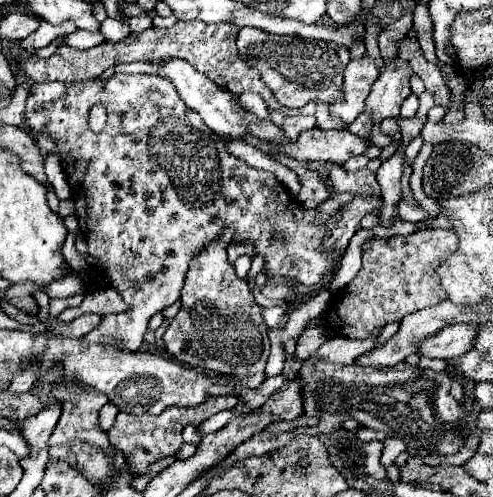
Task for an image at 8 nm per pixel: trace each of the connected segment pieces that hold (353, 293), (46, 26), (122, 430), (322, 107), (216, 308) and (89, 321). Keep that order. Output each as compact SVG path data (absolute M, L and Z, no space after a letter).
M419 230L409 236L367 240L359 274L341 290L337 302L330 304L324 319L339 336L369 338L373 330L389 322L401 322L411 312L439 304L447 298L447 292L441 290L435 270L451 252L457 252L457 234L453 230Z
M67 20L63 24L49 24L49 22L43 22L31 36L27 36L25 40L21 40L21 48L25 50L39 50L39 48L45 48L49 46L55 38L59 36L65 36L65 34L71 34L75 32L77 26L73 20Z
M215 396L215 398L205 400L199 406L191 406L191 408L179 408L179 406L165 408L159 416L153 416L153 414L135 416L135 414L119 412L117 418L115 418L115 424L107 432L107 436L109 436L109 442L117 450L121 450L125 456L129 456L129 470L133 474L145 474L153 462L177 454L177 450L183 444L181 432L183 432L183 428L187 424L195 424L197 426L197 424L201 424L203 420L207 420L209 416L213 416L213 414L217 414L221 410L235 408L237 402L239 402L237 396Z
M317 104L317 128L341 128L341 122L331 116L331 104Z
M211 244L191 264L181 292L181 310L165 330L163 342L165 352L175 360L223 376L235 376L247 388L257 388L265 380L265 362L269 356L267 326L247 282L239 280L227 262L225 244Z
M85 314L85 316L75 318L67 326L55 330L55 334L63 334L63 336L85 336L87 332L91 332L99 324L99 320L101 320L99 314Z

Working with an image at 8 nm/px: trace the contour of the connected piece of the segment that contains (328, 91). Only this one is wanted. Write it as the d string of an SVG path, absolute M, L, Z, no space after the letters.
M245 26L237 34L237 50L239 56L261 74L263 84L275 94L275 100L285 108L301 108L307 102L339 102L343 98L340 88L343 82L343 70L349 62L349 50L345 46L325 40L303 40L299 36L279 36L263 32L259 28Z

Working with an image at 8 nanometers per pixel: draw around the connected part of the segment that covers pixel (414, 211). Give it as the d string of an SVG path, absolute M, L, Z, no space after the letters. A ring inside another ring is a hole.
M399 200L397 212L399 212L399 216L401 216L403 220L407 220L407 222L423 222L423 220L429 218L429 212L427 212L425 208L415 206L415 204L409 204L407 200Z

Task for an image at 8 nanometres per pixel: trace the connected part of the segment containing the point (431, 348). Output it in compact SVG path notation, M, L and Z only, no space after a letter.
M475 324L445 326L443 330L435 332L433 336L427 336L425 340L421 340L417 344L417 354L421 358L451 360L451 358L467 352L467 348L471 348L475 336L477 336Z

